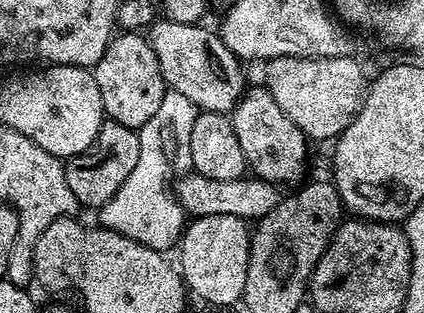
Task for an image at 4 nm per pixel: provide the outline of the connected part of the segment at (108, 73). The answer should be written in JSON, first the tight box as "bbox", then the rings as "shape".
{"bbox":[92,32,167,131],"shape":[[[121,32],[110,38],[109,47],[92,72],[95,84],[99,84],[99,96],[103,96],[106,119],[135,131],[155,116],[167,89],[159,60],[155,60],[149,39],[141,32]]]}

